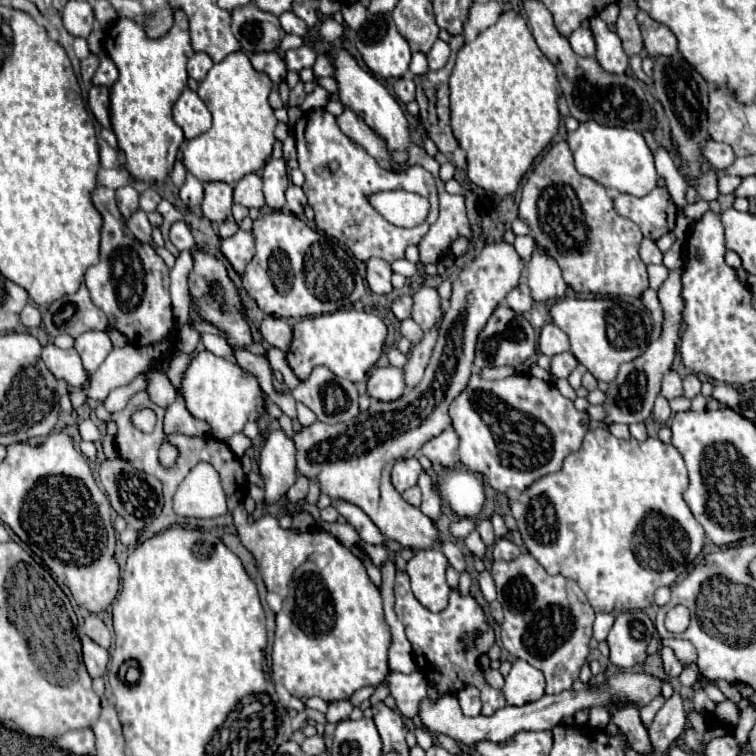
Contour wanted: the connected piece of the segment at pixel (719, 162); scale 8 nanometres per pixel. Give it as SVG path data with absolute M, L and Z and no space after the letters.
M708 140L704 146L704 156L706 160L716 168L716 170L724 170L734 162L734 152L728 144L720 144L714 140Z

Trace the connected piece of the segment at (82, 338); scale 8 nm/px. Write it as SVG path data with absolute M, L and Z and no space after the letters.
M84 332L76 338L74 348L78 350L84 368L92 374L104 362L104 358L112 352L114 346L106 332Z

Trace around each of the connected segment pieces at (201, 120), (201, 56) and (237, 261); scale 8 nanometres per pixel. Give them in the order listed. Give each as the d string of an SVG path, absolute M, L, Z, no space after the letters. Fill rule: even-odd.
M186 88L174 104L174 120L184 130L186 140L192 140L212 126L212 116L196 92Z
M196 52L190 60L188 60L188 76L194 78L196 82L204 80L204 76L208 74L208 70L212 68L212 58L206 52Z
M238 228L238 232L234 236L222 240L222 252L230 260L234 270L238 274L242 274L246 264L252 260L254 252L256 252L256 244L254 244L252 232L244 232L242 228Z

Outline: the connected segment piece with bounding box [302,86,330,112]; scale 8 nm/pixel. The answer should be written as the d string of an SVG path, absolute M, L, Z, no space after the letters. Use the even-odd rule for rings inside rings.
M316 86L314 92L306 96L306 100L304 100L304 104L302 104L302 110L308 112L308 110L312 110L312 108L324 108L324 106L328 104L328 98L330 98L328 92L326 92L322 86Z

